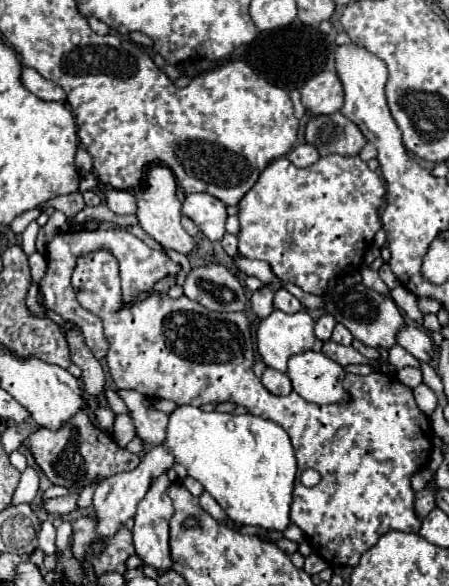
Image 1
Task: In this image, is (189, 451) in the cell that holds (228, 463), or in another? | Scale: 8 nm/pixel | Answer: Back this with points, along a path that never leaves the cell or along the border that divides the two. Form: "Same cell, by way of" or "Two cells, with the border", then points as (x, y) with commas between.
Same cell, by way of (212, 449)

